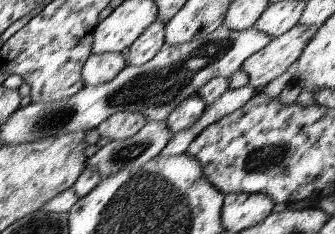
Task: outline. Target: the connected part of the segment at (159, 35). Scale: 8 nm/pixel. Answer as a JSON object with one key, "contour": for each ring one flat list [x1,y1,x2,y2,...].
{"contour":[[157,18,145,32,124,52,127,65,142,65,149,62,164,45,165,24]]}

